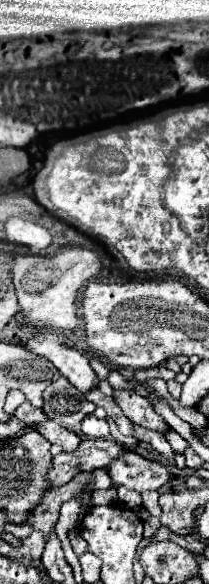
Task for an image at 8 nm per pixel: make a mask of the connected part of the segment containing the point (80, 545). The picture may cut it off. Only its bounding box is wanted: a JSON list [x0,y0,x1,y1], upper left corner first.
[69,530,87,556]

